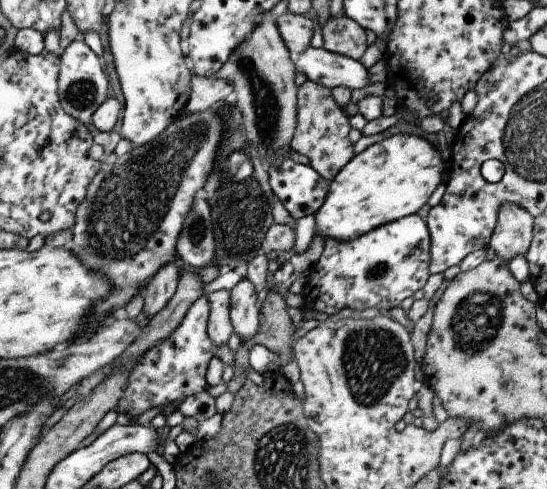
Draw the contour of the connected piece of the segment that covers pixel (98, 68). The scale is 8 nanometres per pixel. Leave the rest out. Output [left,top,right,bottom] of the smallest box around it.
[57,38,106,126]

